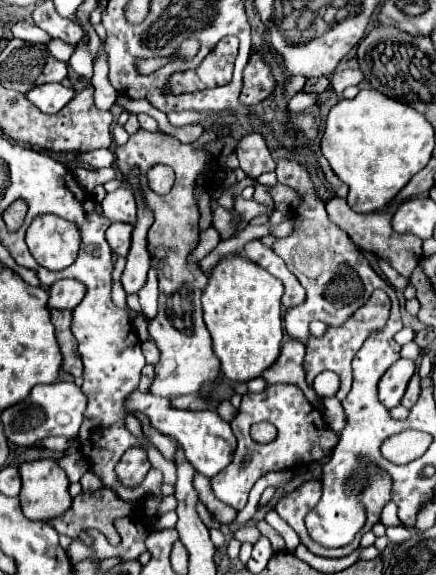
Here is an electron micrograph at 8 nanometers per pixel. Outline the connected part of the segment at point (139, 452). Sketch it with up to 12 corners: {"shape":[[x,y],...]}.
{"shape":[[129,448],[119,460],[125,486],[139,484],[151,468],[145,448]]}

